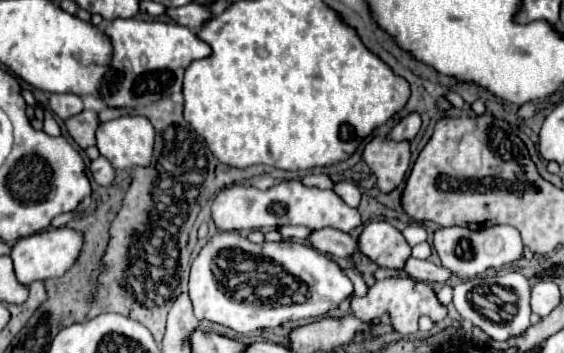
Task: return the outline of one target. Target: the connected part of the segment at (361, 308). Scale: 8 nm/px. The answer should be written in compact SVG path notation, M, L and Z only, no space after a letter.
M390 276L386 280L374 282L366 296L352 296L350 298L352 314L362 320L378 320L382 314L388 314L392 320L392 326L402 336L412 336L418 332L418 320L420 316L430 316L434 322L440 322L446 318L448 310L442 306L436 298L436 292L426 282L416 282L408 276Z

